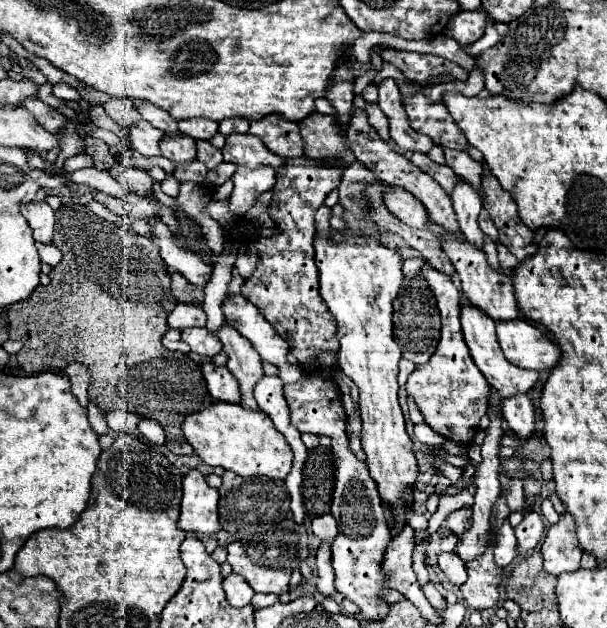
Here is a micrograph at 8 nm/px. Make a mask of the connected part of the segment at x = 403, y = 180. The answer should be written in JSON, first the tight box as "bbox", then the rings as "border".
{"bbox":[347,108,459,232],"border":[[[359,108],[353,110],[353,118],[351,118],[349,128],[347,128],[347,140],[349,140],[349,146],[351,146],[351,150],[355,152],[357,160],[359,160],[361,164],[365,164],[369,170],[373,170],[373,172],[381,178],[381,182],[393,184],[393,186],[401,186],[401,188],[405,188],[407,192],[411,192],[415,198],[419,198],[419,202],[425,206],[425,210],[427,210],[427,214],[429,214],[429,220],[431,220],[433,224],[439,224],[439,226],[447,228],[449,232],[457,232],[457,230],[459,230],[459,224],[457,224],[455,210],[453,210],[453,204],[451,204],[449,194],[447,194],[429,174],[425,174],[425,172],[419,170],[415,164],[411,164],[403,154],[393,152],[393,150],[389,148],[389,144],[383,142],[383,140],[377,136],[375,128],[369,126],[367,114],[361,112]]]}

